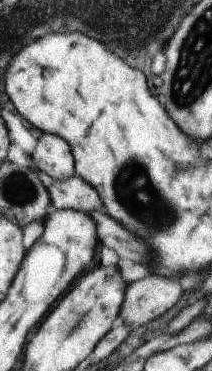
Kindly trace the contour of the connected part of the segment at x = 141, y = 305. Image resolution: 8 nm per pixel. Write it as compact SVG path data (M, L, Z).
M150 274L126 287L119 314L131 328L144 326L174 308L189 285L181 275L168 278Z

